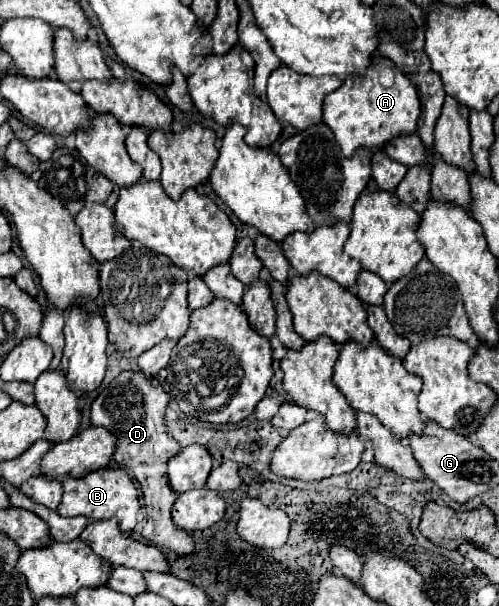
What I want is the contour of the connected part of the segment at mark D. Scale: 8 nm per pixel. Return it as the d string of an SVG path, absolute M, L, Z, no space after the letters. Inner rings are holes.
M124 371L120 373L106 391L102 391L92 403L92 425L104 427L112 435L116 435L116 451L112 459L130 471L130 475L140 483L144 505L146 505L146 525L142 529L142 537L152 541L154 545L162 545L166 549L176 551L178 555L188 555L194 551L194 539L188 531L178 529L172 523L172 505L178 493L170 487L166 463L174 453L180 453L178 441L170 439L166 433L164 411L168 407L168 393L162 389L156 377L146 377L142 373Z

